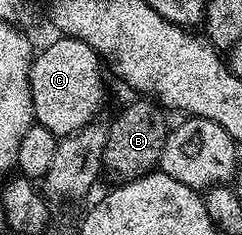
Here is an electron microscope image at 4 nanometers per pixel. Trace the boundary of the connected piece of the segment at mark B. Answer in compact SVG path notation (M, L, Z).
M139 96L134 100L136 102L129 103L107 126L103 165L108 171L112 170L119 180L140 178L152 173L159 165L169 133L168 115L164 107L146 96Z

